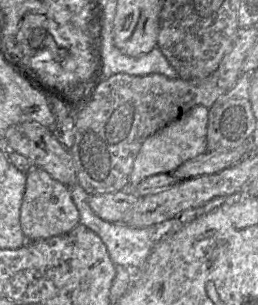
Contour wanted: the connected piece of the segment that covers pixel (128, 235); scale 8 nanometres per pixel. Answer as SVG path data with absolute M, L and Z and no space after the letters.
M78 182L70 186L69 191L72 201L79 213L79 223L99 236L113 263L115 265L121 265L127 268L138 268L140 270L143 269L149 254L158 241L178 231L185 224L217 208L208 201L200 207L187 209L181 212L178 217L162 222L161 224L137 228L129 226L124 222L107 222L99 218L88 204L89 195L83 190Z

